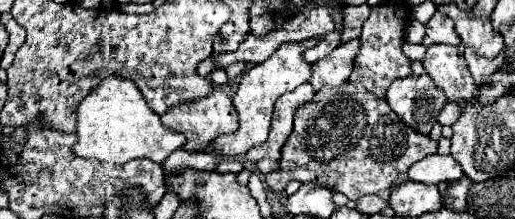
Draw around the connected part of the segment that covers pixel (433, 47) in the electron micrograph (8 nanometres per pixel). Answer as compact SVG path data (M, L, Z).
M430 44L422 64L448 102L468 102L472 96L478 96L466 60L456 54L456 46Z

